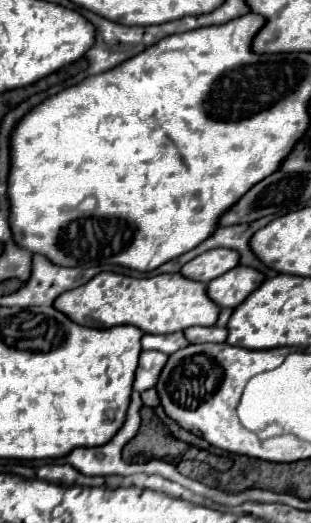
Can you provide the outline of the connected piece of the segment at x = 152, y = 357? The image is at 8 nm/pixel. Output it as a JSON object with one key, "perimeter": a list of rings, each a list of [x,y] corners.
{"perimeter":[[[143,352],[139,356],[139,368],[135,372],[135,382],[133,382],[133,388],[137,392],[145,392],[149,388],[153,388],[157,384],[157,378],[167,362],[167,354],[163,352]]]}

